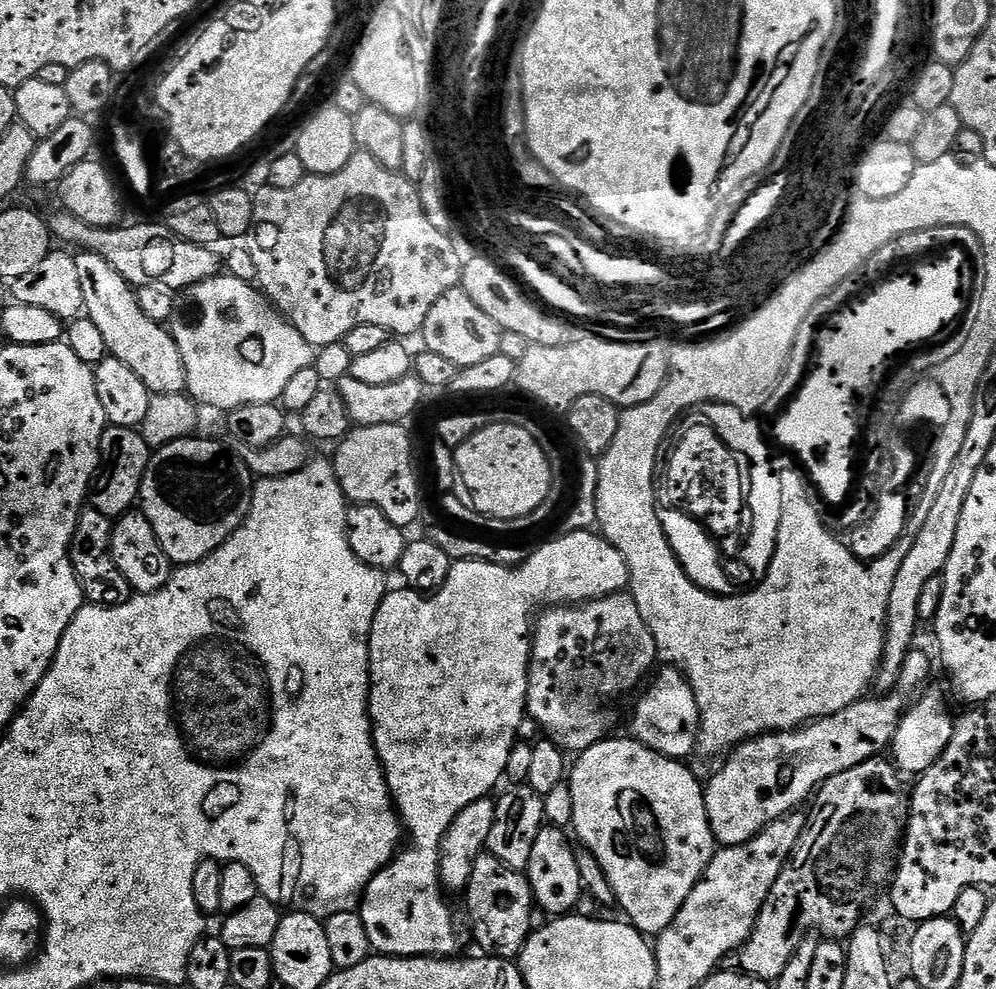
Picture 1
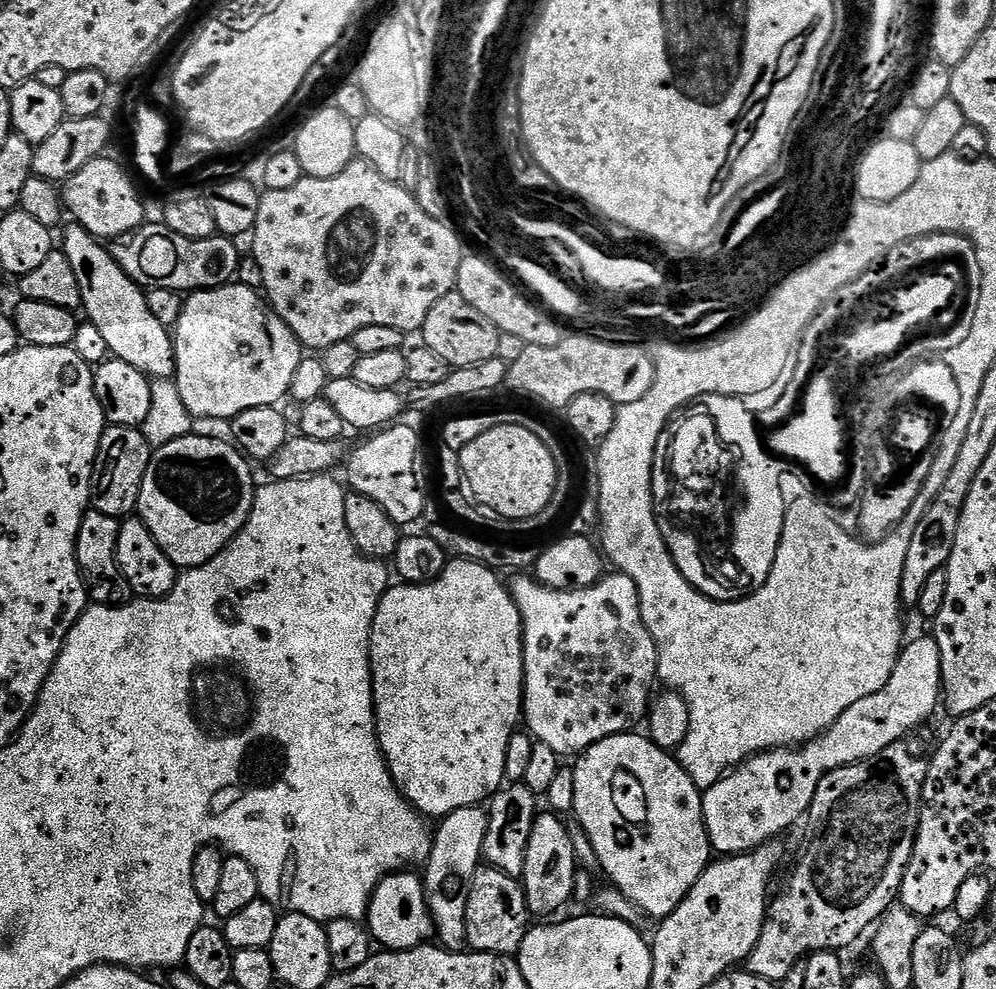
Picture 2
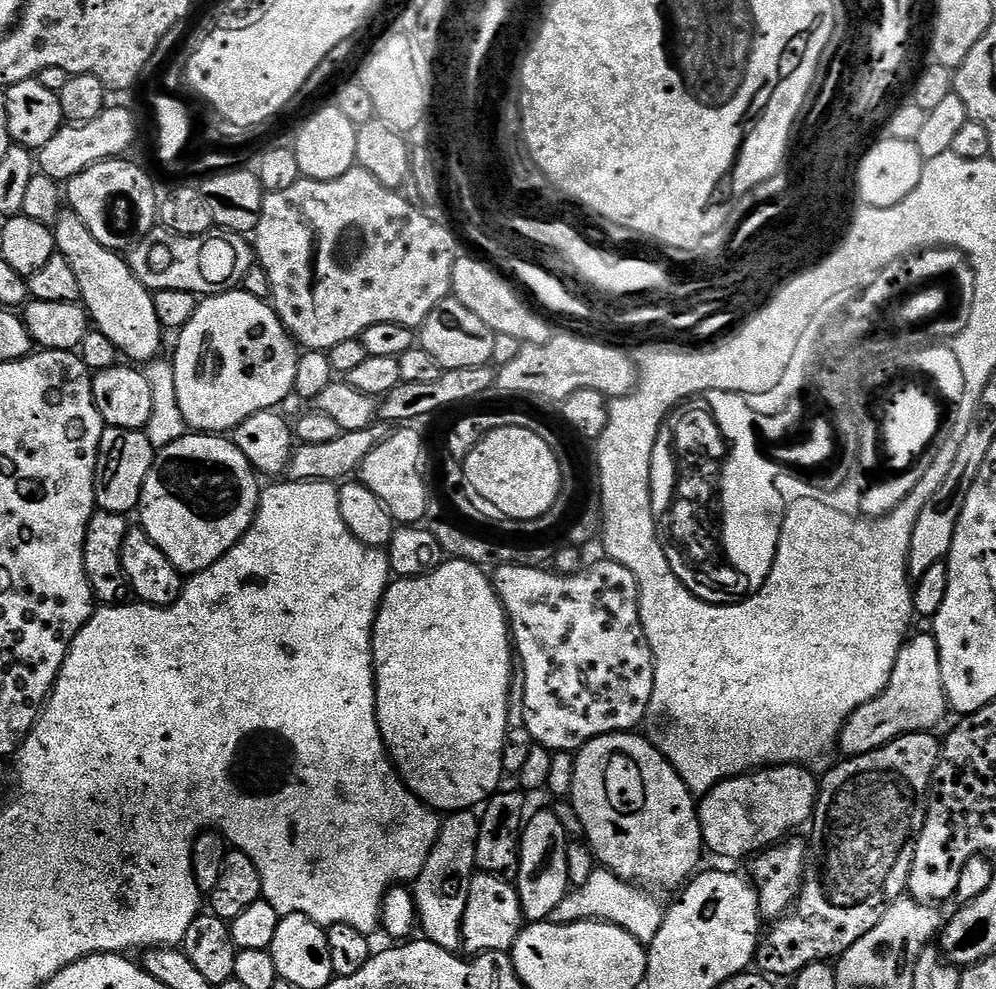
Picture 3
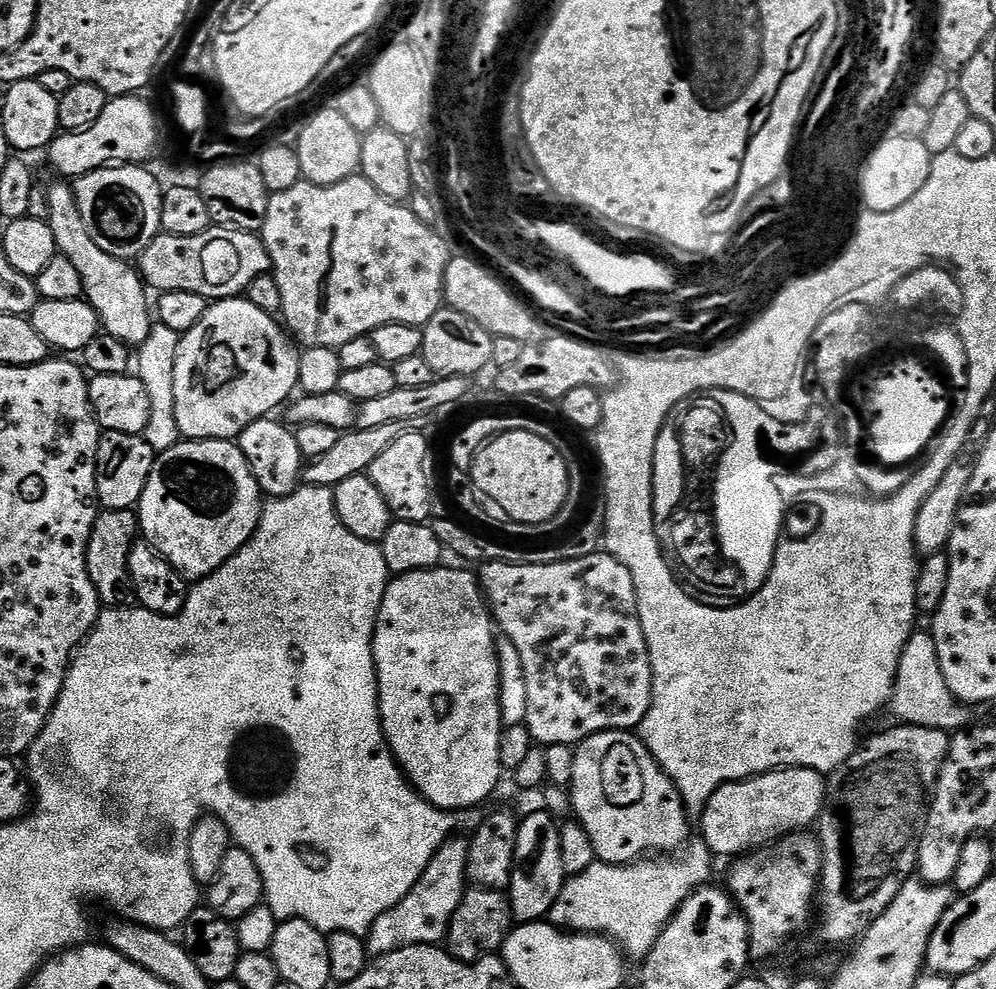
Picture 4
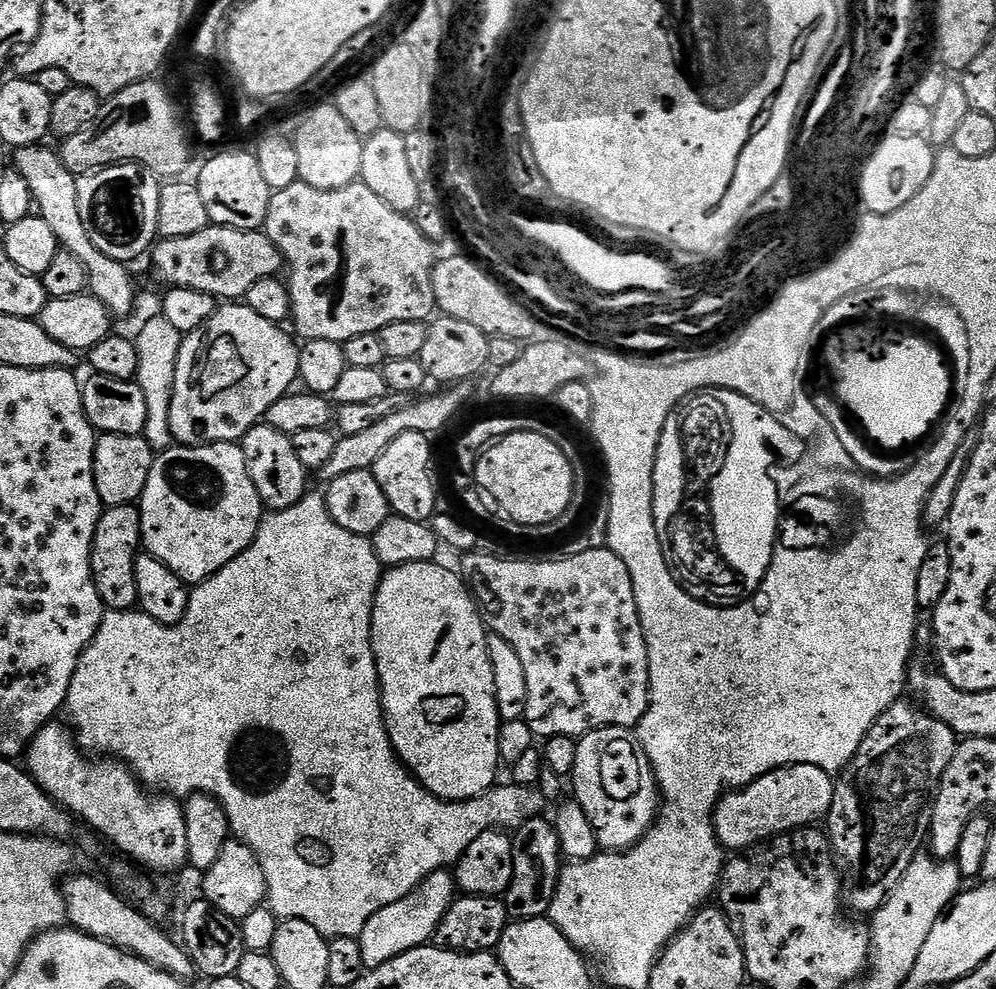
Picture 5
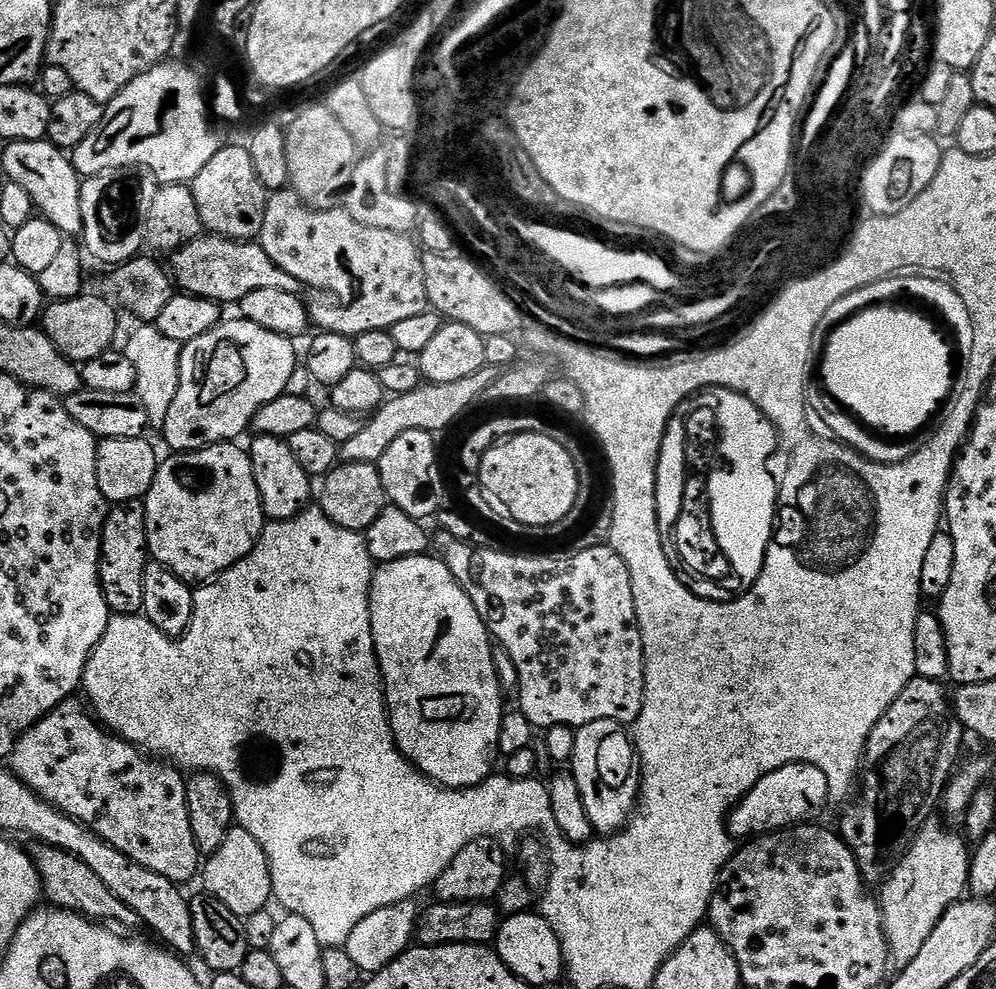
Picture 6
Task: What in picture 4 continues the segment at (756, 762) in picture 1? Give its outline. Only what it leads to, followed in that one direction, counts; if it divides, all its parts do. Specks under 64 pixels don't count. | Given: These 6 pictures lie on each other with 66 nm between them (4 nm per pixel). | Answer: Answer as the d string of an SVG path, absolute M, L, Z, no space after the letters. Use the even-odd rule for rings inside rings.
M913 631L902 650L896 671L896 684L892 687L891 708L892 716L896 719L893 721L914 728L937 728L952 734L969 723L969 705L962 704L950 686L946 686L946 678L936 662L936 643L927 631ZM777 768L751 780L722 785L699 813L703 843L717 857L735 858L780 840L792 832L808 830L824 811L826 780L815 768Z

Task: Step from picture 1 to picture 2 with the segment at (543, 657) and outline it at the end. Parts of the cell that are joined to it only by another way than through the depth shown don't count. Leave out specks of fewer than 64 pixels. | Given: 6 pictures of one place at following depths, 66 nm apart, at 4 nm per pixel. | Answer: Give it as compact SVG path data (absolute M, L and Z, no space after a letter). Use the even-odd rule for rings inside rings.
M613 571L612 576L608 574L601 575L600 579L596 583L586 586L585 588L545 588L539 580L533 578L531 575L520 576L524 574L516 574L512 580L510 580L510 591L512 593L512 600L518 606L520 611L520 621L524 627L524 707L522 709L522 720L526 725L527 731L530 733L533 741L537 744L545 744L550 746L550 750L554 750L562 758L571 758L579 757L580 753L584 752L590 746L594 746L598 742L602 742L606 738L611 736L620 736L624 732L631 732L637 726L635 724L643 725L645 723L646 717L650 711L650 701L653 699L654 691L652 692L652 683L657 683L658 673L660 670L660 663L658 662L658 650L654 646L654 638L650 638L650 630L646 630L646 626L642 622L642 610L640 609L640 599L638 598L638 586L634 583L629 576L625 576L623 572Z

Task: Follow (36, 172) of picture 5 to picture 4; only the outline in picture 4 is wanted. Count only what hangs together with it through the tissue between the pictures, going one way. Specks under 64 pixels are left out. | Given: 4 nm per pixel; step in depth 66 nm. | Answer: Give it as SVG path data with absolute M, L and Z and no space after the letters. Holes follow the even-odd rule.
M68 182L60 183L64 184L56 184L48 192L46 213L50 230L54 230L57 253L70 258L71 264L77 268L84 287L83 299L98 314L101 329L123 344L144 344L154 325L150 300L148 304L149 289L139 271L129 261L114 258L114 254L106 254L106 250L100 249L98 242L90 238L90 230L86 230L86 222L82 222L82 210L78 210L73 185Z

